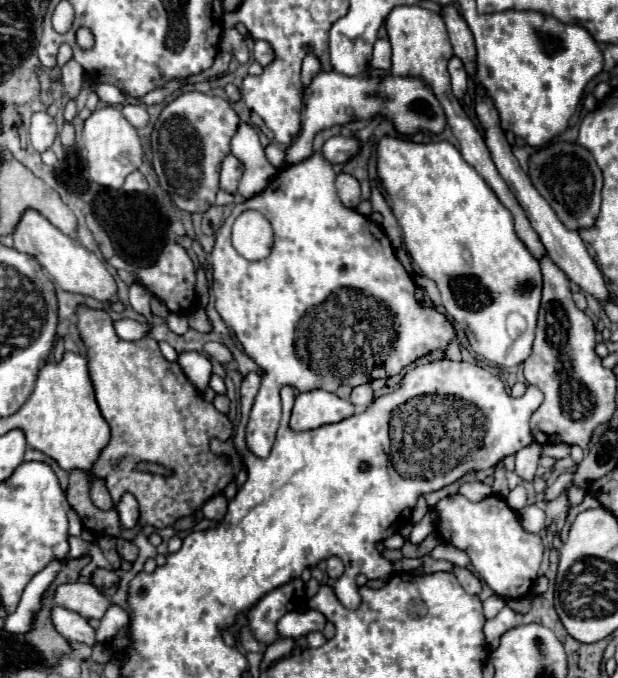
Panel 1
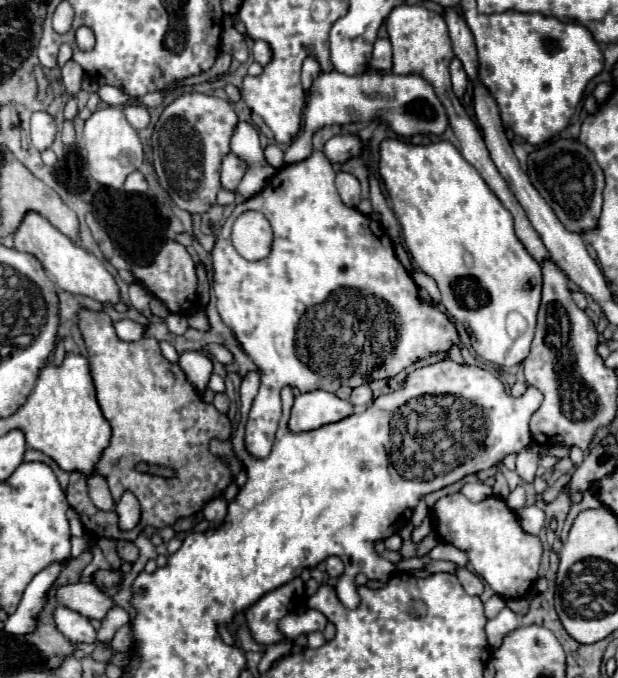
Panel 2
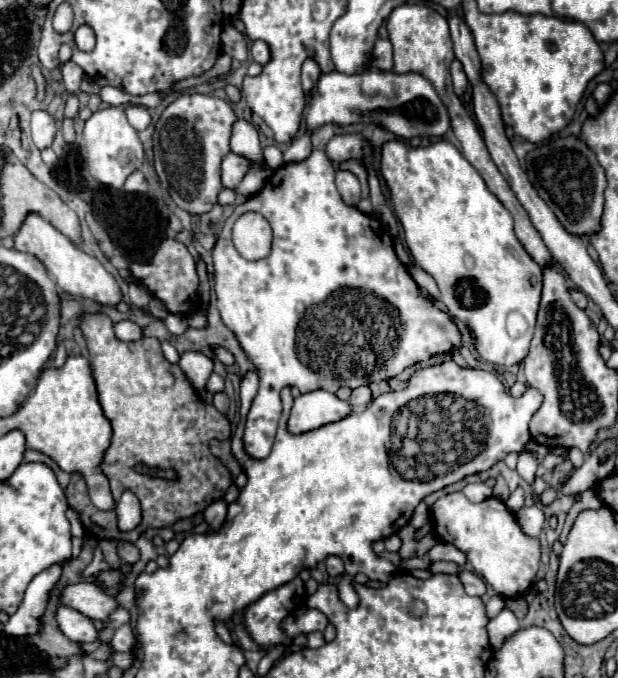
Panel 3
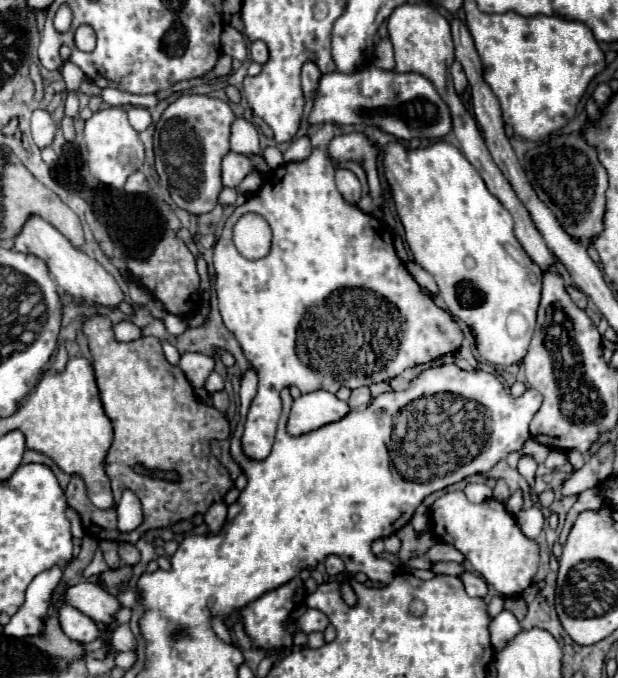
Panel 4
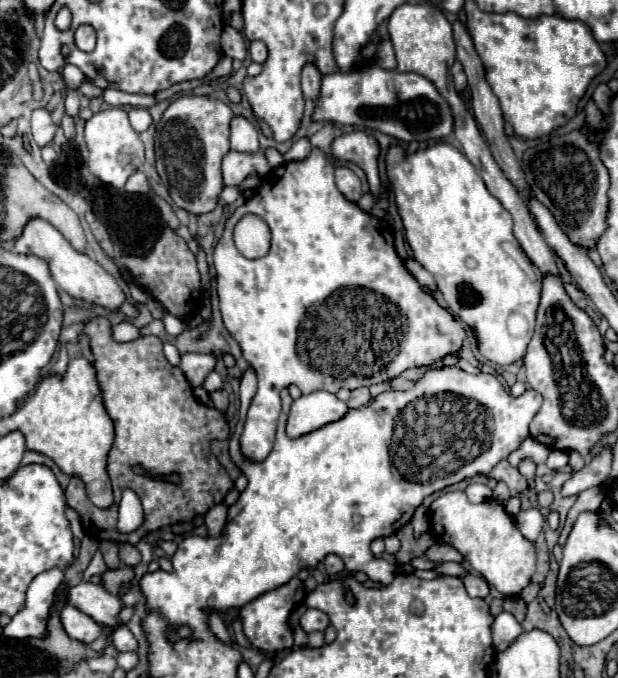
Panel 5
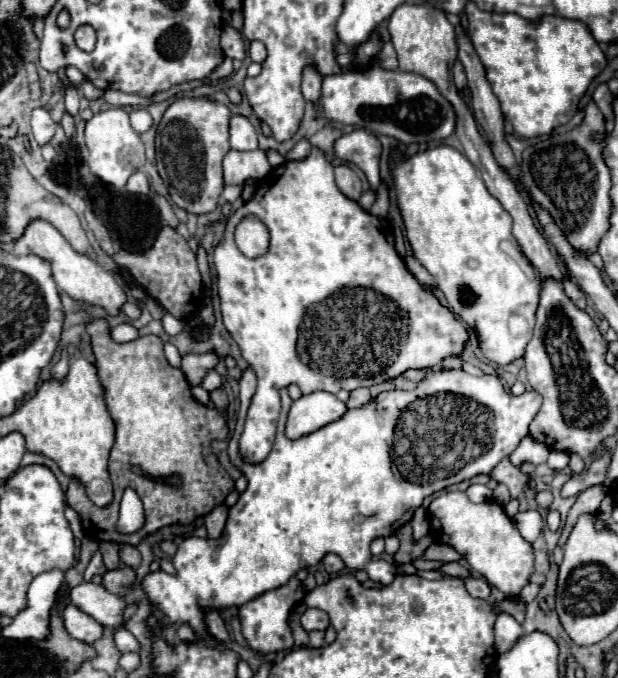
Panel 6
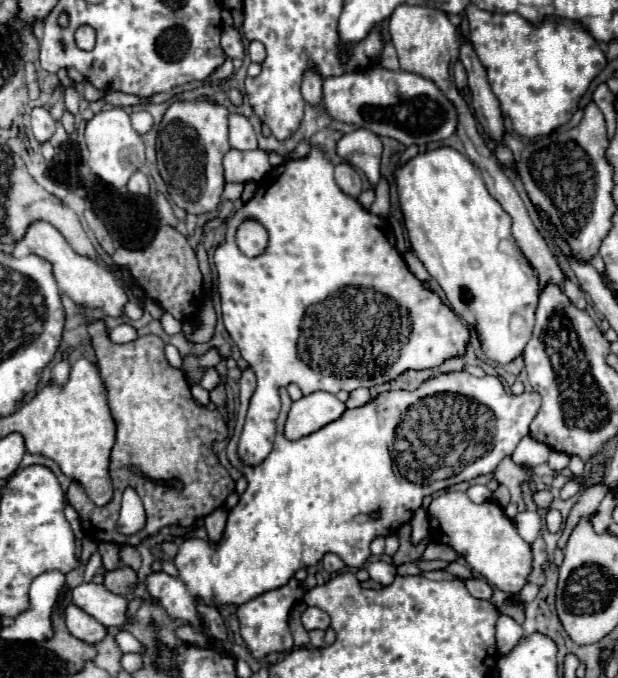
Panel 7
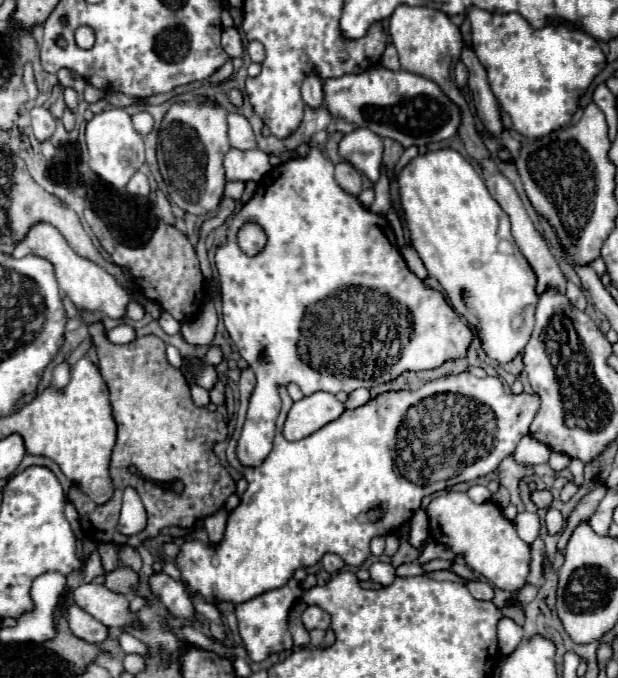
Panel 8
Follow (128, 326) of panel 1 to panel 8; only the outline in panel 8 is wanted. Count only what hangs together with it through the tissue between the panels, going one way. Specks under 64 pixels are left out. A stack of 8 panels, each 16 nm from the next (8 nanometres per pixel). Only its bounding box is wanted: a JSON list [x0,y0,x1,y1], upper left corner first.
[108,324,136,344]

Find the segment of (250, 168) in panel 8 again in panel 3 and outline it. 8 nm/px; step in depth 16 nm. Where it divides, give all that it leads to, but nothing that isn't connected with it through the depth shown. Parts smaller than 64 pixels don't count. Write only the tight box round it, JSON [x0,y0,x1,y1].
[222,152,266,188]

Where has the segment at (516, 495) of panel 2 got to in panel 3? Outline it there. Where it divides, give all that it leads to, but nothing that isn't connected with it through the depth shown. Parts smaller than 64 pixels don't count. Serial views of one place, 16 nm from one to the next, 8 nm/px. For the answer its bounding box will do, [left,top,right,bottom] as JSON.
[506,490,524,514]

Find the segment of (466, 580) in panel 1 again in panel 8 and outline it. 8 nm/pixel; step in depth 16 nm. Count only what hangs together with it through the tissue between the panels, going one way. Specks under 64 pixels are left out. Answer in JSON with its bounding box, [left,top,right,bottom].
[466,580,494,600]

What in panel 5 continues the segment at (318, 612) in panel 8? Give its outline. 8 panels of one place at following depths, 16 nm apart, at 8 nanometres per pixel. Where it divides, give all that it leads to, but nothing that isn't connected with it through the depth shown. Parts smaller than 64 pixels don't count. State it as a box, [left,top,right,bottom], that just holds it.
[300,608,330,632]

